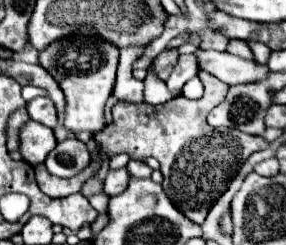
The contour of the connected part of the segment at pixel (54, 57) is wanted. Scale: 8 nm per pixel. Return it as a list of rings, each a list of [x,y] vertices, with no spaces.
[[[74,34],[68,38],[60,38],[52,42],[52,46],[46,46],[46,50],[40,52],[38,64],[46,68],[52,78],[58,82],[58,86],[64,92],[66,98],[66,112],[64,112],[64,126],[70,132],[98,132],[104,128],[104,104],[108,96],[112,94],[112,86],[116,82],[116,62],[120,52],[110,42],[104,42],[104,38],[92,38]]]

